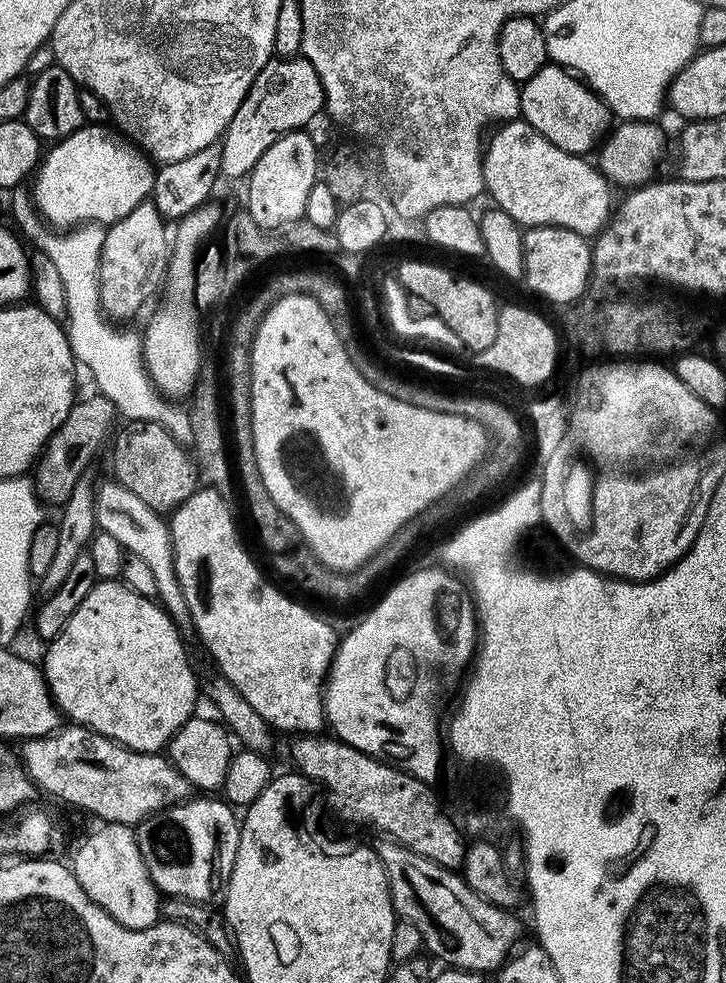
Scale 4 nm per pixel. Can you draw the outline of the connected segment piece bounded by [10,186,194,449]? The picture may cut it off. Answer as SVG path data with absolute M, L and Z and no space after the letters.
M27 187L11 189L12 216L24 230L23 235L36 243L39 251L46 253L58 266L58 275L62 277L62 286L66 286L66 335L72 354L81 365L92 371L96 379L99 395L110 398L116 405L117 413L133 412L137 420L152 420L162 425L167 432L176 437L183 448L191 449L194 434L188 425L188 414L183 407L175 408L175 403L169 402L156 391L148 369L144 366L144 349L139 335L123 332L123 327L117 326L105 316L100 307L100 255L104 245L103 224L81 224L71 230L53 230L36 211L35 204Z

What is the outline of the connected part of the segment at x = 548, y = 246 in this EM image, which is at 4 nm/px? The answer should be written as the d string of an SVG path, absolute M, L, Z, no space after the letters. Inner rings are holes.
M538 226L524 232L523 283L528 283L552 304L575 305L587 290L591 278L592 247L585 237L569 228Z

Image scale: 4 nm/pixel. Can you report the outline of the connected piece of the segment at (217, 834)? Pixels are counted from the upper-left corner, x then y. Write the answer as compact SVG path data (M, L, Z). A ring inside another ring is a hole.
M200 794L195 798L183 800L180 804L172 804L160 812L144 817L135 825L134 831L138 850L146 862L146 870L154 882L154 886L165 897L181 896L184 900L193 900L199 904L213 906L223 905L228 893L230 874L234 870L234 858L238 854L240 841L240 820L235 816L233 805L223 799L211 800L211 795Z

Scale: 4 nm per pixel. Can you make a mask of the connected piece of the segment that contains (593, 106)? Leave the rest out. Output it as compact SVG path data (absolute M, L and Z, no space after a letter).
M550 62L544 65L520 89L521 117L567 153L587 155L606 138L612 128L614 114L608 104L569 69L558 64Z

